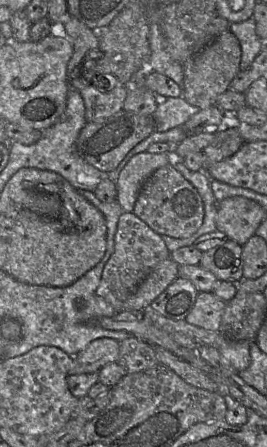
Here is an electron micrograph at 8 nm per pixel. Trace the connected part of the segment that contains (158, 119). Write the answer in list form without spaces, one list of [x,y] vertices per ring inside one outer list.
[[[183,97],[161,98],[152,115],[154,130],[166,132],[168,129],[182,126],[199,111],[199,108],[189,104]]]

